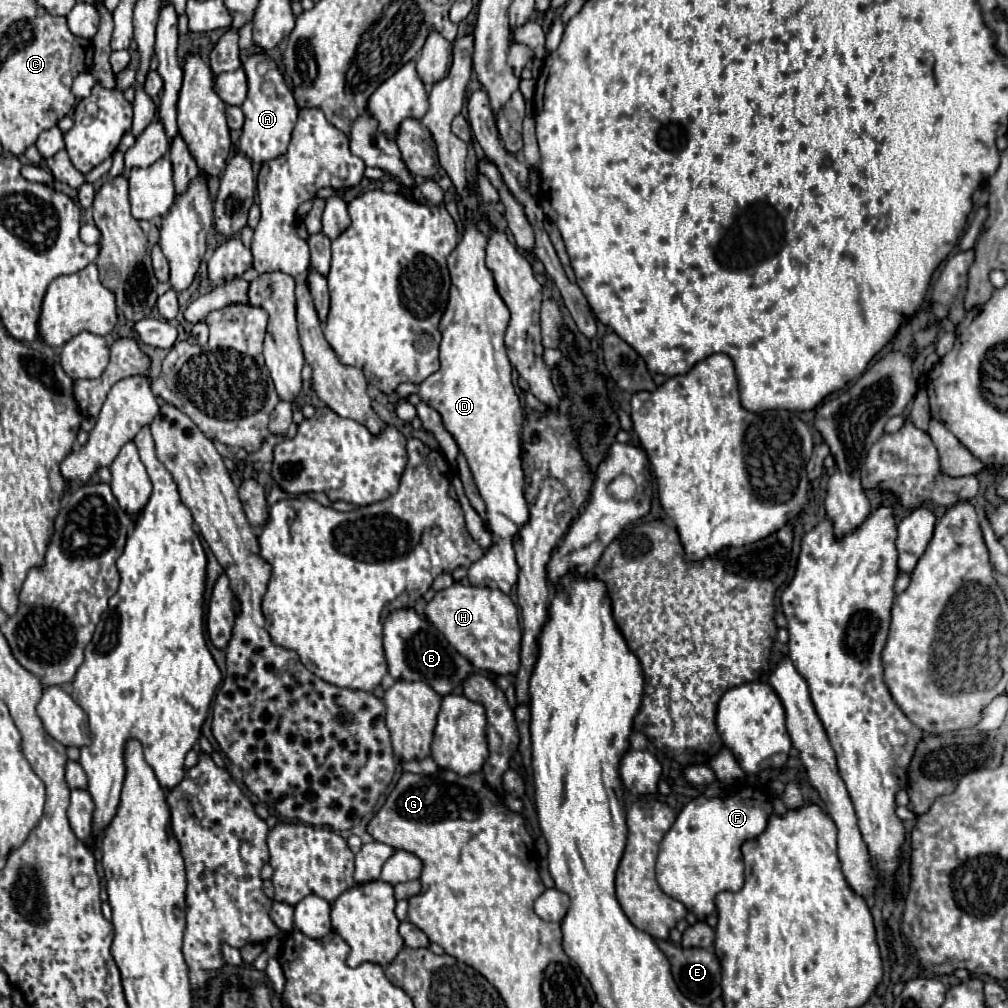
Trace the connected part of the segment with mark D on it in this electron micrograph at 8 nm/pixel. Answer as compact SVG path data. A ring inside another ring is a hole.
M470 222L464 230L464 238L448 258L452 288L450 288L450 302L446 314L442 316L440 322L440 332L442 332L440 370L430 374L418 386L418 396L424 404L434 408L442 416L444 428L452 434L460 452L464 454L472 478L476 482L476 488L480 492L480 498L484 500L486 506L486 528L492 534L492 546L486 548L482 558L478 558L468 568L468 580L472 586L492 586L502 590L504 594L510 594L518 578L518 566L514 558L514 538L530 520L528 502L524 498L526 478L522 470L522 448L520 448L524 410L512 386L512 366L504 348L504 332L510 320L510 312L500 294L496 292L492 272L484 264L484 248L486 248L486 236L476 228L474 222Z

